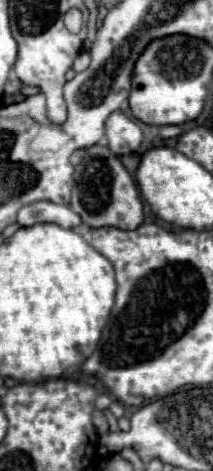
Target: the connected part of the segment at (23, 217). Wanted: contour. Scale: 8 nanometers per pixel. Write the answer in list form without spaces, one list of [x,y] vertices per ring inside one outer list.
[[[32,202],[18,210],[16,222],[20,226],[36,226],[36,224],[58,224],[62,228],[76,228],[82,220],[68,206],[60,206],[54,202]]]

